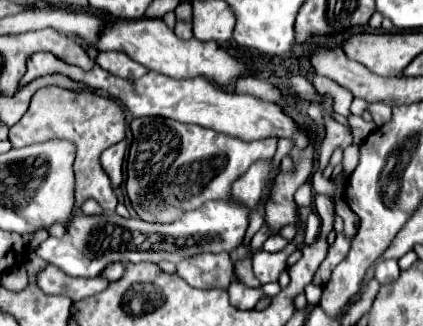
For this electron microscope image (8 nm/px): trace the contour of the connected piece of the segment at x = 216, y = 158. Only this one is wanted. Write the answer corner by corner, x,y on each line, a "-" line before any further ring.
134,118
130,122
132,144
126,166
126,192
136,214
146,222
174,222
184,210
200,208
208,200
226,200
232,184
252,164
273,158
275,137
244,142
236,136
180,124
168,118

